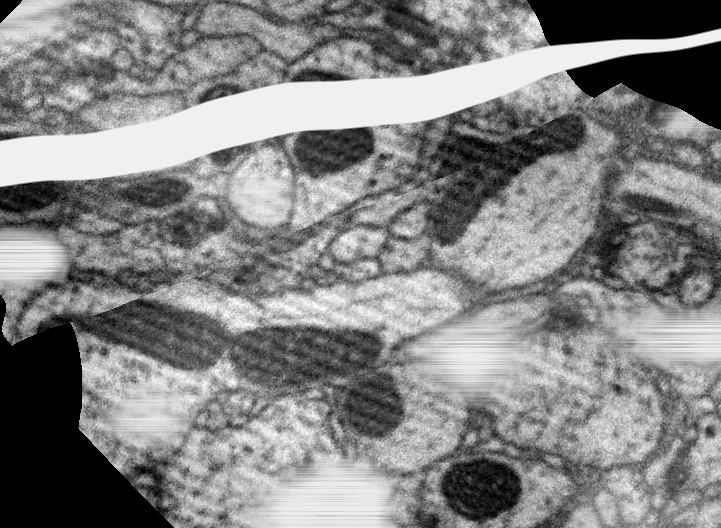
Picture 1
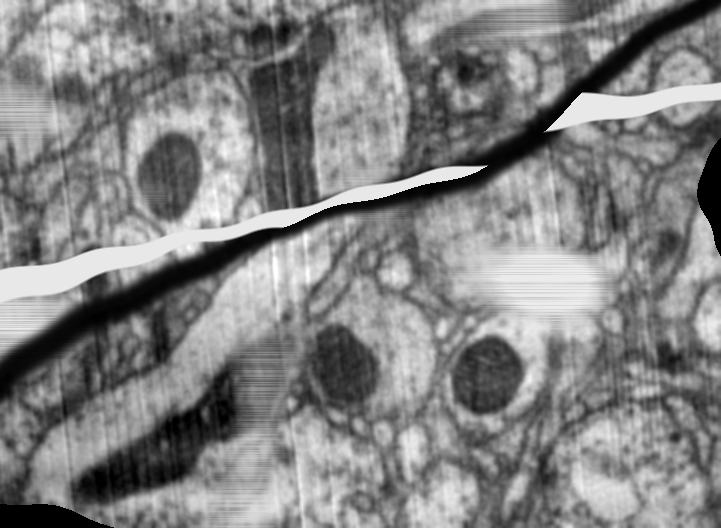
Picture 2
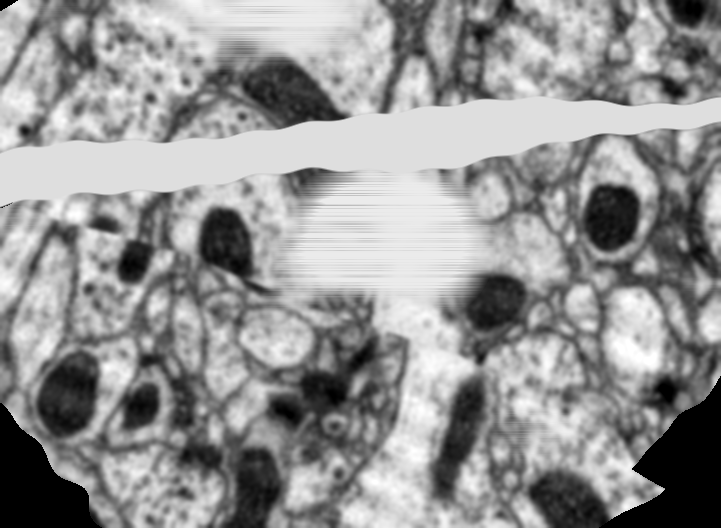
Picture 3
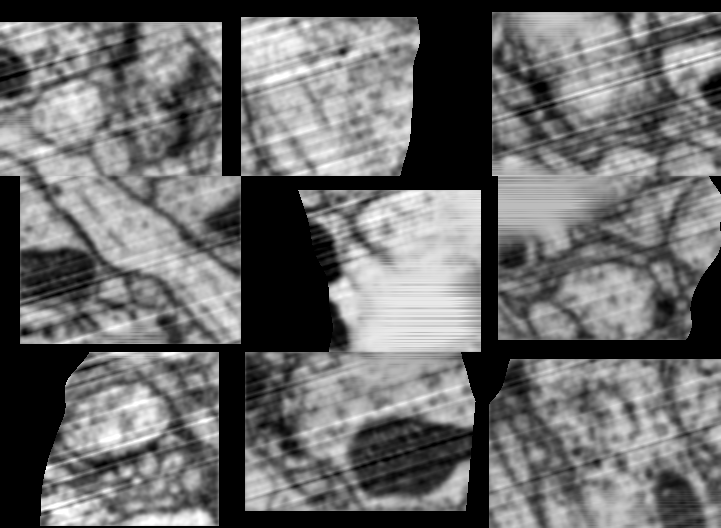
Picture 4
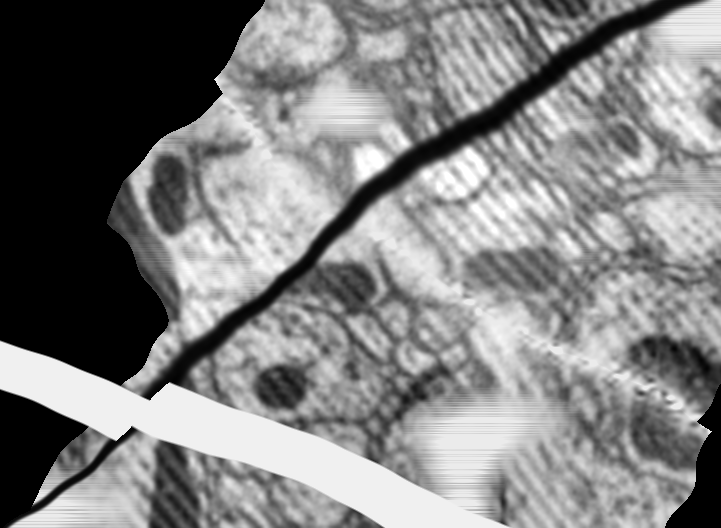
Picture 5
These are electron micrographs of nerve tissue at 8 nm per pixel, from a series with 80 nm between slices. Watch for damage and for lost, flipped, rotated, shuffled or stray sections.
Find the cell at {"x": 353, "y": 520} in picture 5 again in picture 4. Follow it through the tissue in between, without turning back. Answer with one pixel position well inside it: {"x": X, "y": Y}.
{"x": 114, "y": 153}

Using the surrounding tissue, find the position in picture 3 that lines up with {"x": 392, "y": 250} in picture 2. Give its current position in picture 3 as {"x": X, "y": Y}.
{"x": 478, "y": 191}

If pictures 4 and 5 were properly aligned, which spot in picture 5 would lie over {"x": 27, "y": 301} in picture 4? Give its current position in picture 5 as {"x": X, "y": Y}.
{"x": 304, "y": 304}

